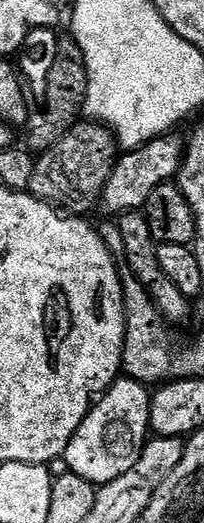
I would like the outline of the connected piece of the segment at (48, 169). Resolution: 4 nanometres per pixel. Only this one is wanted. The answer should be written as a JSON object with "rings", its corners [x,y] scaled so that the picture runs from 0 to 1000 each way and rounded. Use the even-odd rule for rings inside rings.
{"rings":[[[456,231],[387,233],[270,281],[181,298],[142,371],[343,407],[422,407],[495,382],[500,363],[549,331],[588,283],[534,243]]]}

